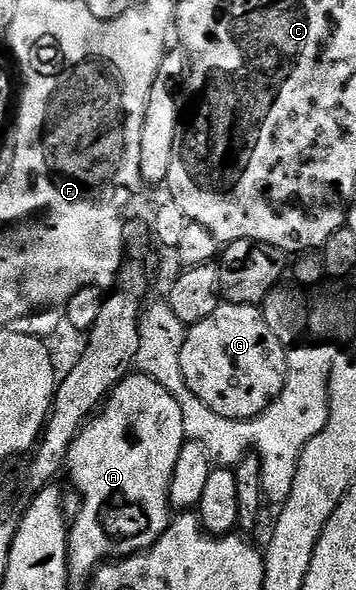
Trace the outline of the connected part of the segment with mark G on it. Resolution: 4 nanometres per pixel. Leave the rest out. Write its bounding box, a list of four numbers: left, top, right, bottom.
[181,304,287,419]

